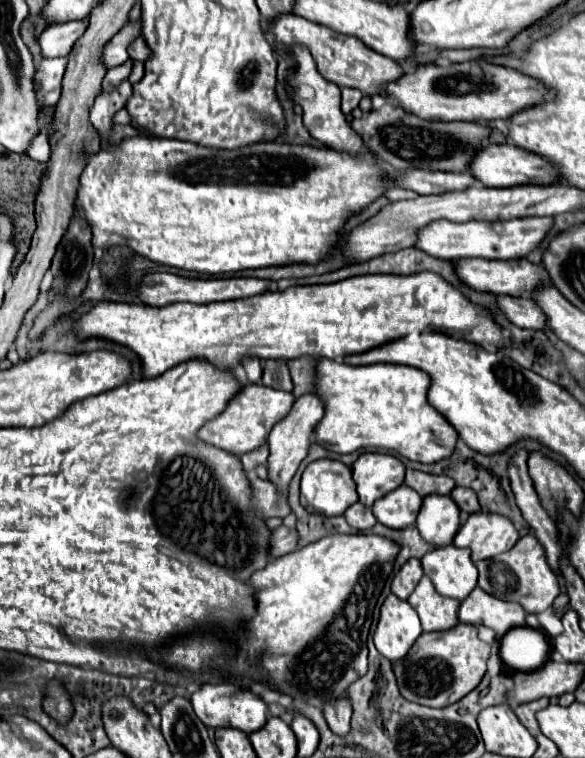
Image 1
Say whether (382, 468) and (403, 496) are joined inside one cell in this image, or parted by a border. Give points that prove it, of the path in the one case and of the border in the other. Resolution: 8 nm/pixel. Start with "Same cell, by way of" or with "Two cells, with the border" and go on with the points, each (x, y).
Two cells, with the border (372, 509), (379, 498), (383, 498), (388, 493), (395, 491), (395, 488), (404, 485)

